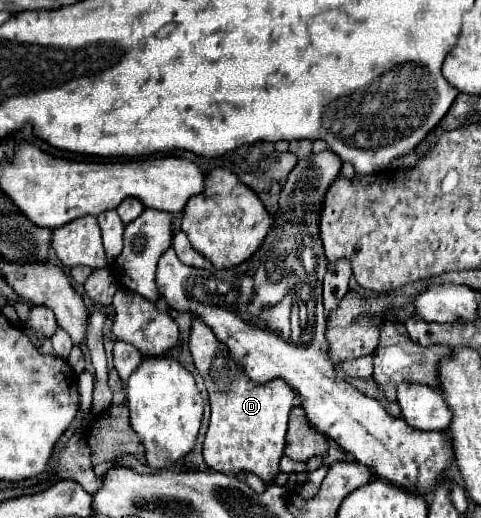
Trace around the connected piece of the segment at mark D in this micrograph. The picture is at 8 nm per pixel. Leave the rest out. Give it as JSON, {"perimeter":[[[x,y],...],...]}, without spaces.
{"perimeter":[[[193,319],[189,349],[195,361],[195,367],[203,375],[205,387],[209,391],[211,419],[207,427],[207,435],[203,441],[203,459],[205,463],[221,473],[255,473],[265,483],[271,483],[279,473],[279,459],[283,455],[285,431],[287,431],[287,415],[293,407],[293,389],[285,385],[281,379],[273,379],[265,385],[253,385],[245,377],[245,369],[237,367],[233,357],[229,357],[229,349],[213,337],[213,331],[199,319]]]}

